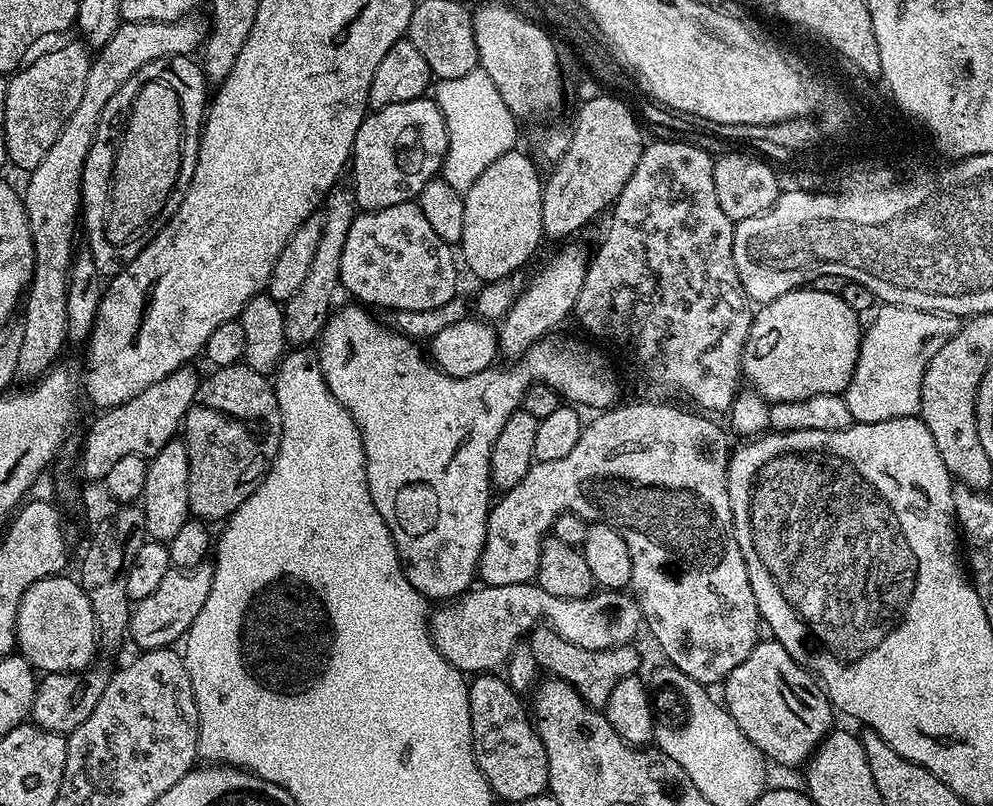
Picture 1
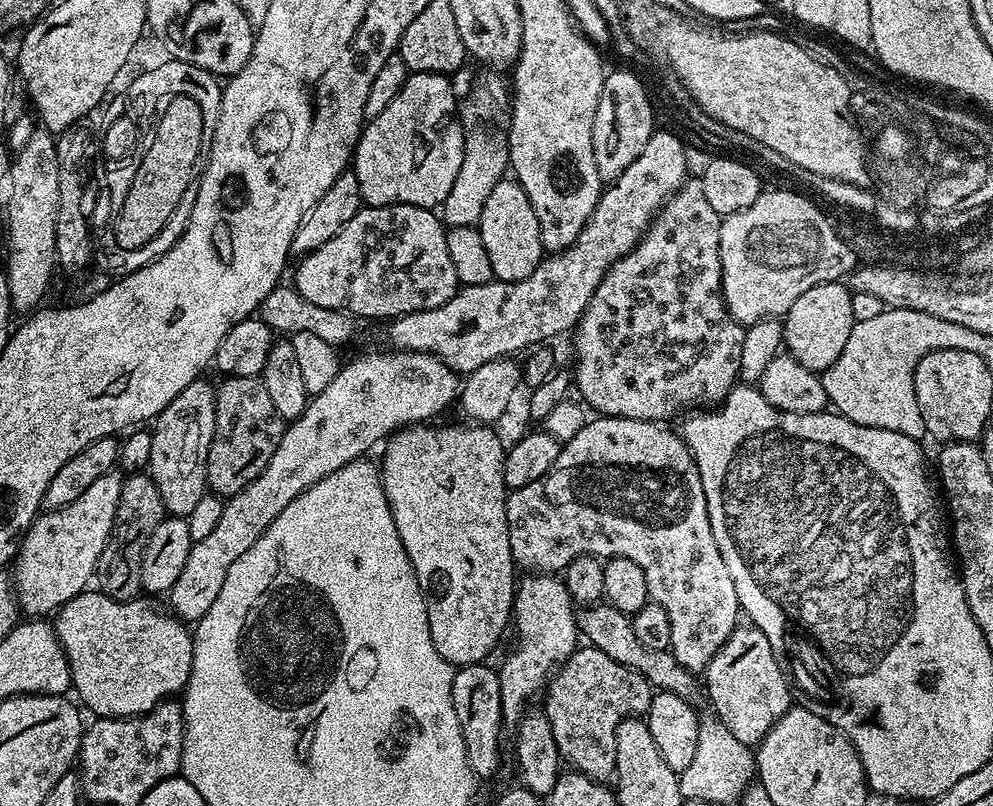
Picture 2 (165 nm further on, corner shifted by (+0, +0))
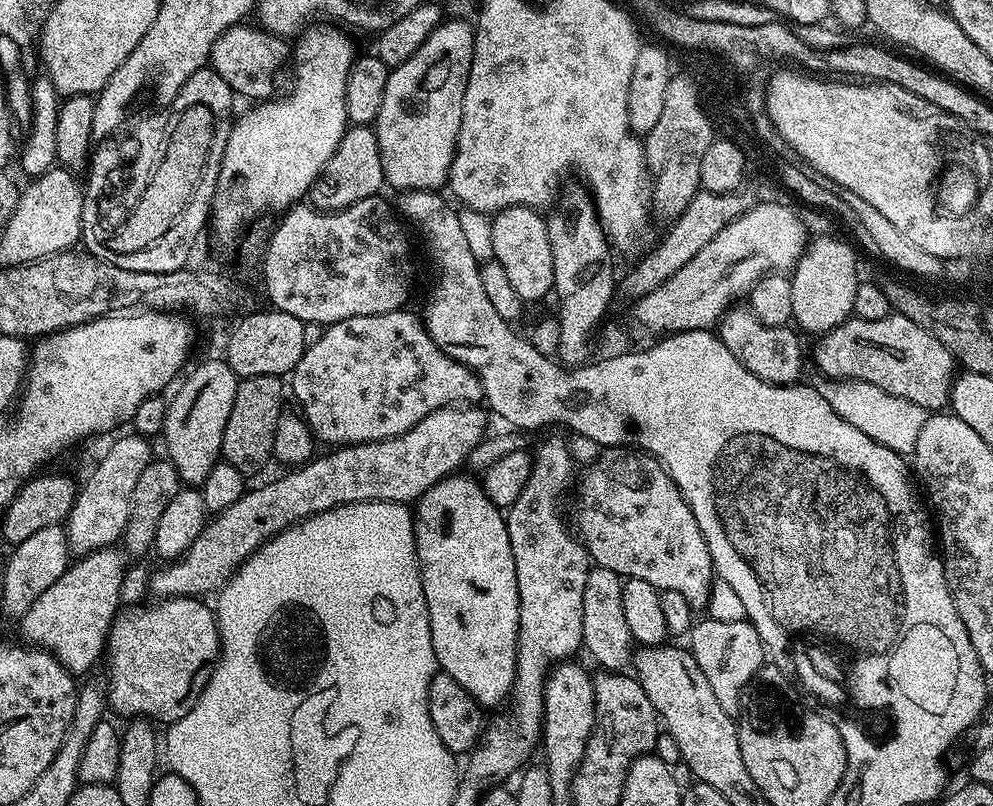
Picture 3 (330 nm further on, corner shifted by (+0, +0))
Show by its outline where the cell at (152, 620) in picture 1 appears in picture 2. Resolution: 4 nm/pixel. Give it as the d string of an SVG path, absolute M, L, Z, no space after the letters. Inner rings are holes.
M387 350L388 352L372 352L369 356L360 356L343 365L340 373L326 386L326 390L315 393L309 399L306 410L296 420L291 421L285 427L282 438L270 458L266 462L266 470L254 478L238 494L227 497L224 500L222 519L210 530L207 538L195 541L190 550L190 558L186 558L186 566L182 566L182 574L178 582L174 582L170 593L171 611L175 612L185 622L201 620L210 610L214 598L218 598L218 590L222 590L222 582L226 582L226 570L258 542L261 534L268 529L270 522L298 498L314 482L334 474L342 466L346 466L351 460L361 459L368 451L381 442L387 441L395 431L405 427L414 426L419 422L428 422L431 416L436 416L448 403L457 399L462 387L462 380L457 373L453 372L446 362L442 362L431 352L405 352L403 350Z

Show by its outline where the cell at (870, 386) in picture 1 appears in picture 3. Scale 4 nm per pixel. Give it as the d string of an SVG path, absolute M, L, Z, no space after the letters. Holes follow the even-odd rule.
M820 378L815 381L815 388L830 402L834 414L850 426L855 426L866 434L866 438L874 438L882 446L894 450L899 456L908 458L915 453L918 434L922 426L926 426L929 413L922 406L910 402L906 398L898 398L894 394L886 394L886 390L878 390L870 382L861 380L833 380Z

